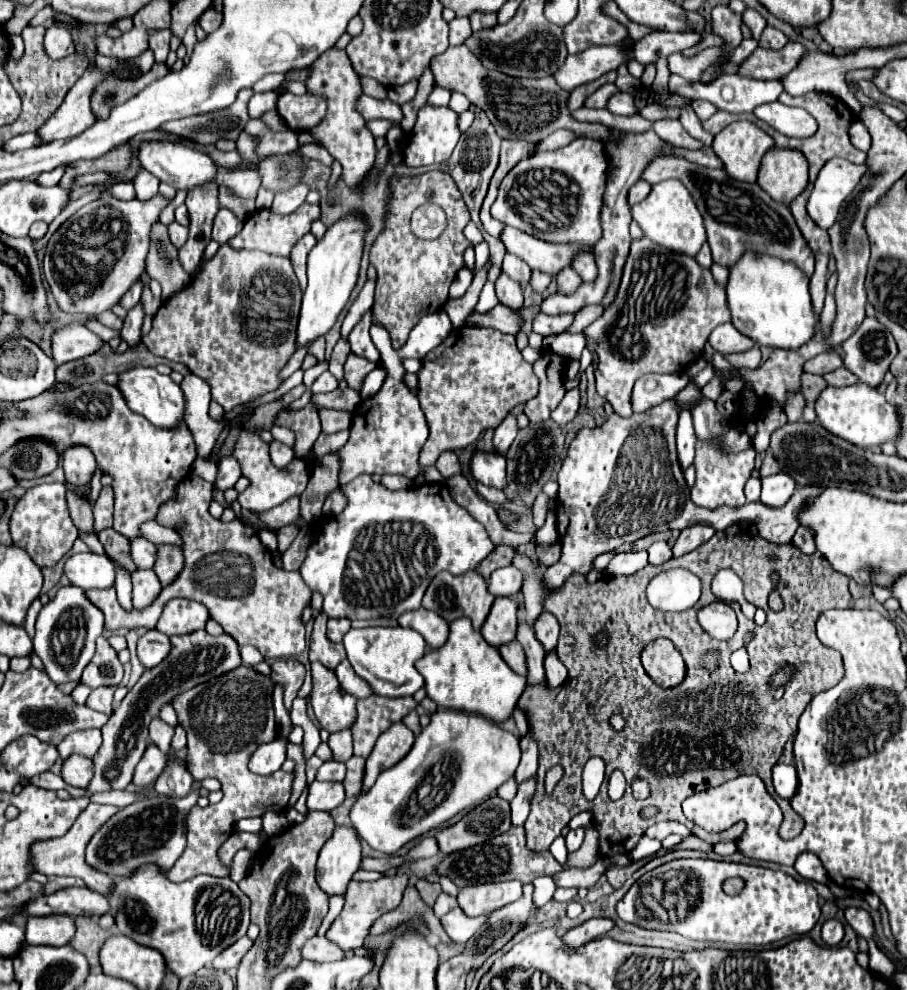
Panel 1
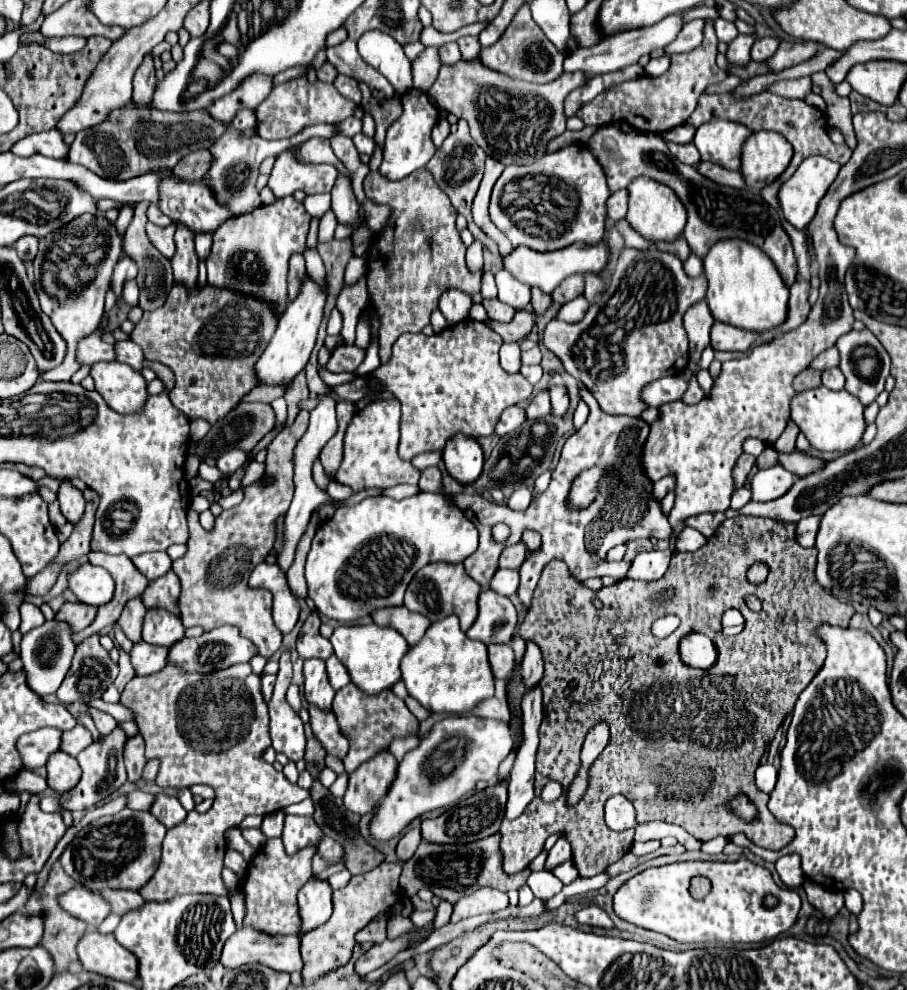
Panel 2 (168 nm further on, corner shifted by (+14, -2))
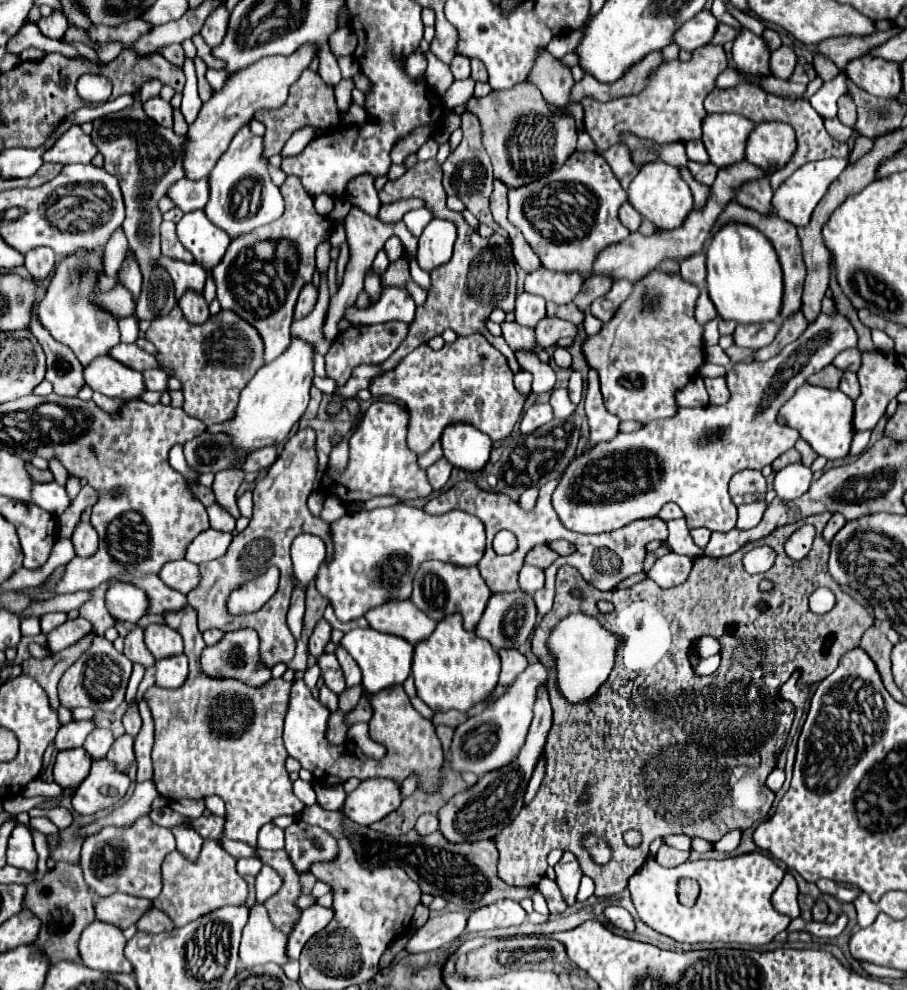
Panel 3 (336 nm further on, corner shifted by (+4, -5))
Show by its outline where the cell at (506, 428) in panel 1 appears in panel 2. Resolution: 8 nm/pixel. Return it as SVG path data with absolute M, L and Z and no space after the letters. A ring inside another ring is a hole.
M509 406L509 408L503 412L503 416L501 416L501 420L499 420L497 428L495 428L495 434L505 436L505 434L509 434L509 432L513 432L513 430L519 430L525 420L527 420L525 408L521 408L521 406Z

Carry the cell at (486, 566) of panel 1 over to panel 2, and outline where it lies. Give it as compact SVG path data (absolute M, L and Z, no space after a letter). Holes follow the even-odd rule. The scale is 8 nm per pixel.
M519 542L519 544L503 550L503 554L499 558L499 566L501 568L519 568L525 562L525 556L527 556L527 546L523 542Z

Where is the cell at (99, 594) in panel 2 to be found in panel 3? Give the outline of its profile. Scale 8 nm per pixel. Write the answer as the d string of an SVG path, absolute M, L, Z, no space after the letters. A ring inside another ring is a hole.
M113 583L107 585L105 591L105 605L107 611L121 621L137 623L147 609L147 597L141 589L125 583Z

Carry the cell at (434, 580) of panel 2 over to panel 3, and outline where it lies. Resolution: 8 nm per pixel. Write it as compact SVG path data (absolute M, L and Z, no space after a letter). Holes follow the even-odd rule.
M425 561L419 567L419 573L415 575L411 603L415 603L433 621L441 621L447 615L461 613L465 629L475 631L489 597L491 597L491 591L483 581L483 577L479 575L477 567L459 567L443 561Z

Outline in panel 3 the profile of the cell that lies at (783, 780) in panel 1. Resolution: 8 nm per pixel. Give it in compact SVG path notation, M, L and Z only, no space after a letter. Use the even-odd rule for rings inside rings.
M773 769L771 775L767 777L767 787L771 791L779 791L783 787L783 783L785 783L785 771L783 769Z

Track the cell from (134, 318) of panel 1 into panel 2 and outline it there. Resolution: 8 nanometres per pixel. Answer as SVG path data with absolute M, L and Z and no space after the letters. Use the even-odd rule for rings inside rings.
M125 340L125 342L117 342L117 362L123 362L123 364L129 364L133 370L141 372L143 370L143 352L141 348L131 342L131 340Z

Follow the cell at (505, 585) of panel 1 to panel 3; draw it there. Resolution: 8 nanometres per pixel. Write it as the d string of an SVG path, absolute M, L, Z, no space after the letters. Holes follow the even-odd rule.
M523 565L523 569L519 571L519 589L525 593L535 593L543 587L545 583L545 573L539 567L531 567L531 565Z

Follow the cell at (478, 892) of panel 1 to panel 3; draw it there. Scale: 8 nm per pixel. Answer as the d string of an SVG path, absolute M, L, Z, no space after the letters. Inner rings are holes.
M511 899L497 901L493 905L485 905L475 909L467 921L466 938L489 937L491 929L507 929L517 927L519 923L528 921L527 913L523 907Z

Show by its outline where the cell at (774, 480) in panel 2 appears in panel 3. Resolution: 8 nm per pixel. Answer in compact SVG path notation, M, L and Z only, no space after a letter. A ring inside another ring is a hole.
M793 463L775 473L773 489L777 497L785 501L793 501L799 499L809 489L811 481L813 481L813 471L803 463Z

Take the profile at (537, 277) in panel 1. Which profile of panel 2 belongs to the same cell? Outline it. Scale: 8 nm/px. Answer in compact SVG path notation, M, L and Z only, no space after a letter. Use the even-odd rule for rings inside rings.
M535 288L531 292L533 292L533 298L531 298L533 310L537 314L545 314L545 310L551 306L551 296L547 296L547 294L543 294L541 290L535 290Z

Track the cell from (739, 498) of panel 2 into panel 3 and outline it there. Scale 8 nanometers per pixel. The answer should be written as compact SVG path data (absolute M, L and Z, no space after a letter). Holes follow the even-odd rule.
M753 501L753 503L747 503L747 505L739 505L739 519L737 519L737 529L749 529L749 527L755 527L761 517L763 517L763 511L765 511L767 503L765 501Z

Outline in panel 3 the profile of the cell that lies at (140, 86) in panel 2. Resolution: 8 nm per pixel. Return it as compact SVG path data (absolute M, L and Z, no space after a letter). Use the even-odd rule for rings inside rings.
M155 95L155 97L151 97L149 101L145 101L145 103L143 103L143 109L145 109L145 113L147 113L151 119L159 121L161 125L173 127L173 109L171 109L171 103L169 103L169 101L163 101L161 95Z

